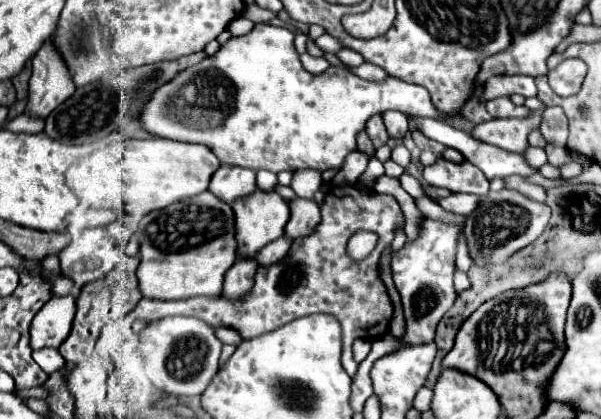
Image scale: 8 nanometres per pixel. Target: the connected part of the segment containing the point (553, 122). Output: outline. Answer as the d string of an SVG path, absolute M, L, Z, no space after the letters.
M560 107L554 109L544 109L542 117L542 135L546 143L550 145L564 145L568 137L568 119Z

